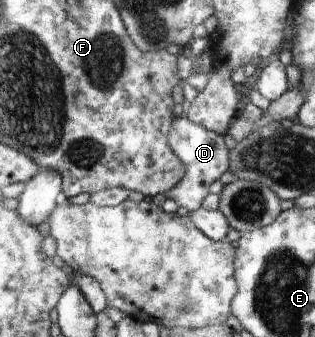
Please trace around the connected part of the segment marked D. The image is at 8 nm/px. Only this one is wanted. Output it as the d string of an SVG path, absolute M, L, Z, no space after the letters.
M185 115L177 117L168 131L169 145L175 156L188 168L186 178L175 188L167 191L165 197L175 201L178 206L187 208L189 212L195 212L202 208L202 202L210 193L210 186L218 181L223 173L228 171L228 148L223 140L223 135L217 134L202 126L194 125Z

